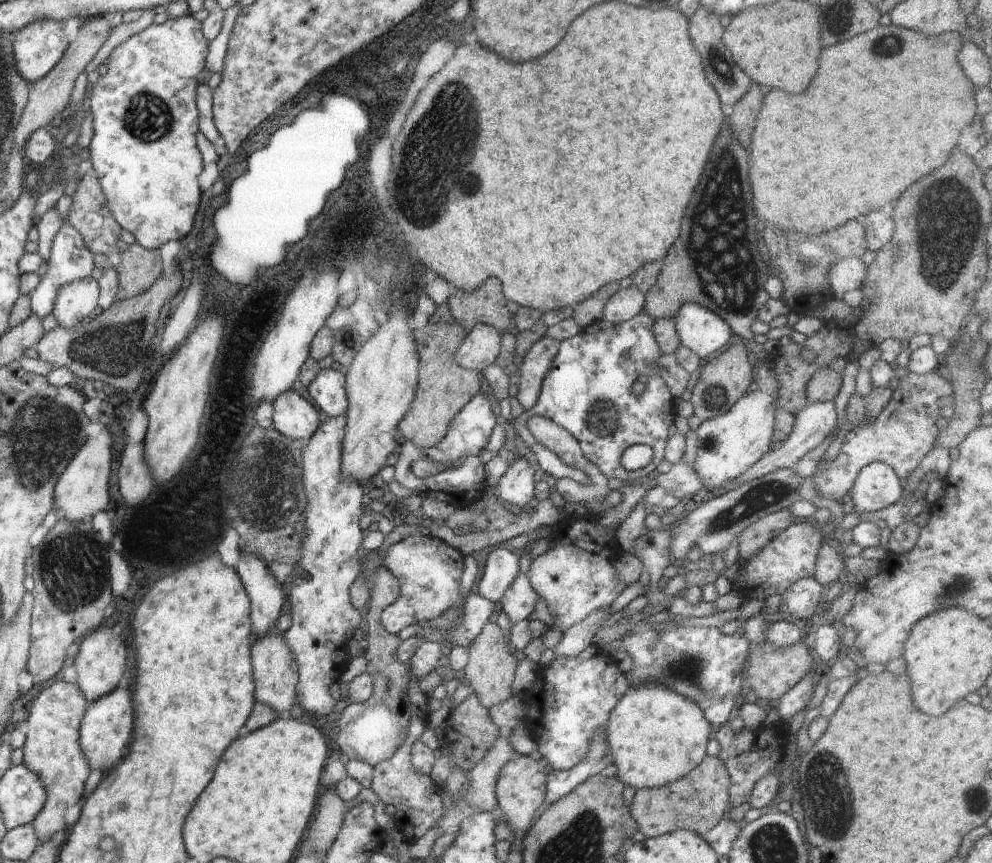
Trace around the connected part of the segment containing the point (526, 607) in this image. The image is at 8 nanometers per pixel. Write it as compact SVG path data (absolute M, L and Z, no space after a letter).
M520 572L506 589L500 600L500 606L511 622L517 623L518 621L527 620L532 615L539 597L526 574Z

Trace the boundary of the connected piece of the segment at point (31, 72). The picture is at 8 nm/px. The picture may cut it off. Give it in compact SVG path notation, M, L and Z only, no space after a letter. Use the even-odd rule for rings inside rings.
M42 19L26 25L13 38L18 74L28 83L39 81L61 61L69 44L64 23Z

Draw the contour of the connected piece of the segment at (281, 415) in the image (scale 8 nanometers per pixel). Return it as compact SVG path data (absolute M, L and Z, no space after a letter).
M284 391L271 403L273 404L274 408L272 427L279 433L286 435L288 438L294 440L308 440L316 432L316 429L321 425L320 414L318 414L318 410L314 408L314 405L312 405L312 403L307 402L295 391Z

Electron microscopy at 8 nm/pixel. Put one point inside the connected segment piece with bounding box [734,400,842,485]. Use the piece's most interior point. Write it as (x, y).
(816, 420)

